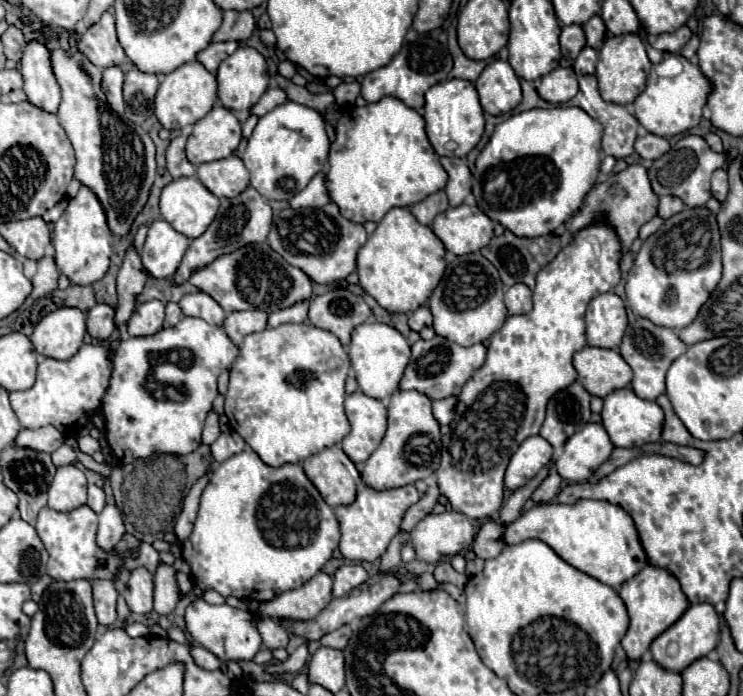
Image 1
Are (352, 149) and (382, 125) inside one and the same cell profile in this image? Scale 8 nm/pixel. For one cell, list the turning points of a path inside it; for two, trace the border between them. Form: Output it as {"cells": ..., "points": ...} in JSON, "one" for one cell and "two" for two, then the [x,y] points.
{"cells":"one","points":[[364,138]]}

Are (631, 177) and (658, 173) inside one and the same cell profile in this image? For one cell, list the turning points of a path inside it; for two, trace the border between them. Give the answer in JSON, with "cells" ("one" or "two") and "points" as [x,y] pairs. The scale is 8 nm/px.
{"cells":"two","points":[[647,169],[648,178],[651,182],[652,190],[658,195],[658,198]]}

